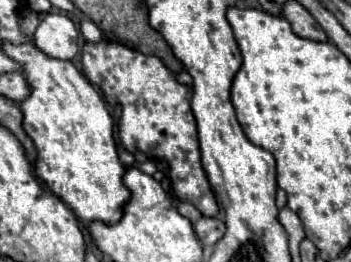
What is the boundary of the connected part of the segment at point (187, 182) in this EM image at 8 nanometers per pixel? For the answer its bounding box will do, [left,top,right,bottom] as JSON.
[81,42,219,216]

